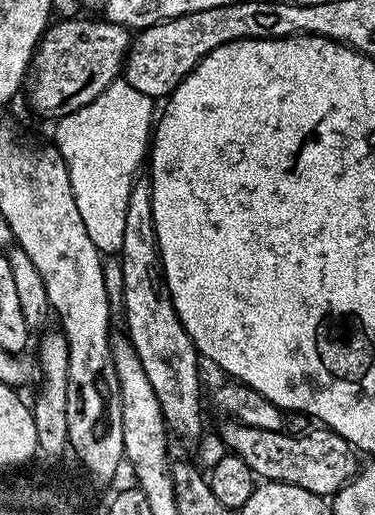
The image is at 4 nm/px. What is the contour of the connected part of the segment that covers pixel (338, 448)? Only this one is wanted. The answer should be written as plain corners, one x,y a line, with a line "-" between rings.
225,420
219,437
226,451
241,457
258,479
295,484
299,488
307,488
307,492
312,494
332,496
357,473
358,455
354,447
334,430
316,429
310,434
285,434
284,429
260,430
236,420

